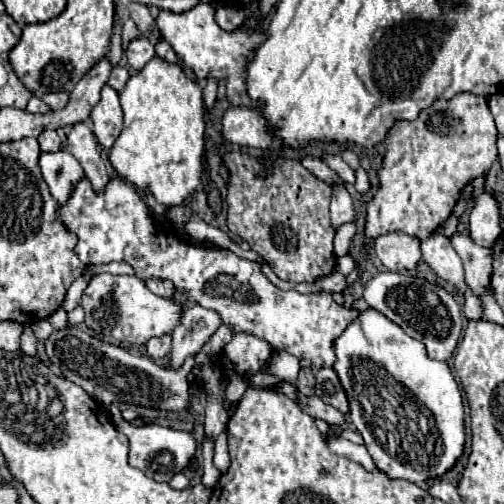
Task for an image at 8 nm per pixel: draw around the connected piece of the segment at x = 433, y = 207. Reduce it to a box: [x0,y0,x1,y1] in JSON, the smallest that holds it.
[364,92,498,240]

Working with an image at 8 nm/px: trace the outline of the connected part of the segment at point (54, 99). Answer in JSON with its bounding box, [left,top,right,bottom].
[42,92,68,110]

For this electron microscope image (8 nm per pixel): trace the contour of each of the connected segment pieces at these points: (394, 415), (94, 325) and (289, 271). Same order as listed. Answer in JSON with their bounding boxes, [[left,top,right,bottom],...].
[[332,308,464,482],[80,274,182,346],[224,152,336,282]]

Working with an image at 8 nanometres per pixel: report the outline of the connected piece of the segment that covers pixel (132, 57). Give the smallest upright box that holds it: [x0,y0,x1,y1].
[126,36,154,70]

